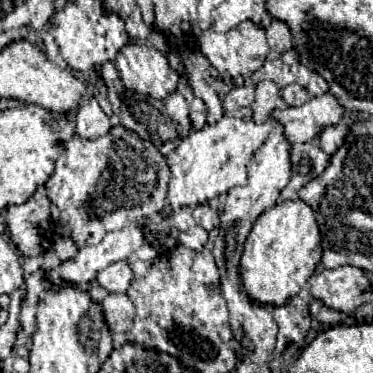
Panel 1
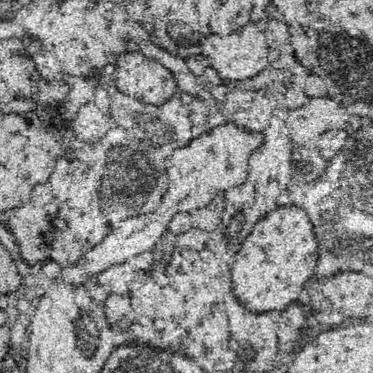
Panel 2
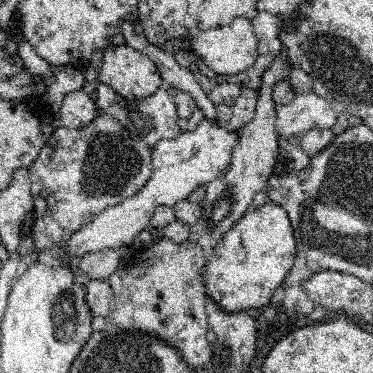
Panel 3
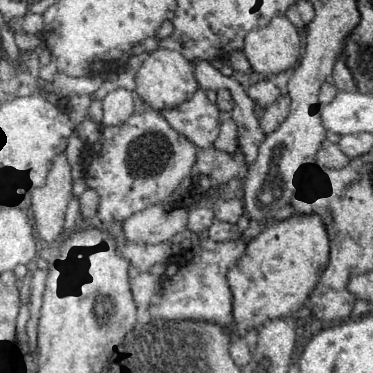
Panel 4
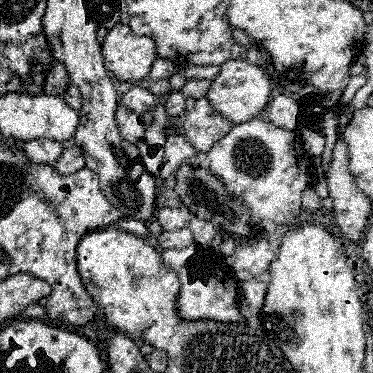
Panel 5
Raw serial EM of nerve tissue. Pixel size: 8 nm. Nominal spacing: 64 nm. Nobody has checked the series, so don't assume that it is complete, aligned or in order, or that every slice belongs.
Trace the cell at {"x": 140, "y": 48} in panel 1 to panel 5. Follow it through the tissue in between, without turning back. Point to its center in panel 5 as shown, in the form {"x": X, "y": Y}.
{"x": 241, "y": 92}

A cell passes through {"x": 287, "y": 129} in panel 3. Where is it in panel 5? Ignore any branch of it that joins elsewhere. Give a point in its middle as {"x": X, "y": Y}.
{"x": 26, "y": 117}

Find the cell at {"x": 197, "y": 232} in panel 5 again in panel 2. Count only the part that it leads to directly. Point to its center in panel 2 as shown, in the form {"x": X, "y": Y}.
{"x": 183, "y": 222}

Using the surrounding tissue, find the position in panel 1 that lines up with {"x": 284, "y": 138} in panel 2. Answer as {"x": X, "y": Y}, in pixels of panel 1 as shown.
{"x": 285, "y": 133}

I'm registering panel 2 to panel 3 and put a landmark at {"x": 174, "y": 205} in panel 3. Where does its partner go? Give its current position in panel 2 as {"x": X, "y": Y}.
{"x": 192, "y": 213}

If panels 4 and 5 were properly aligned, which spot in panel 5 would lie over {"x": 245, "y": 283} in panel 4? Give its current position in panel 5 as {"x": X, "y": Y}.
{"x": 156, "y": 290}

